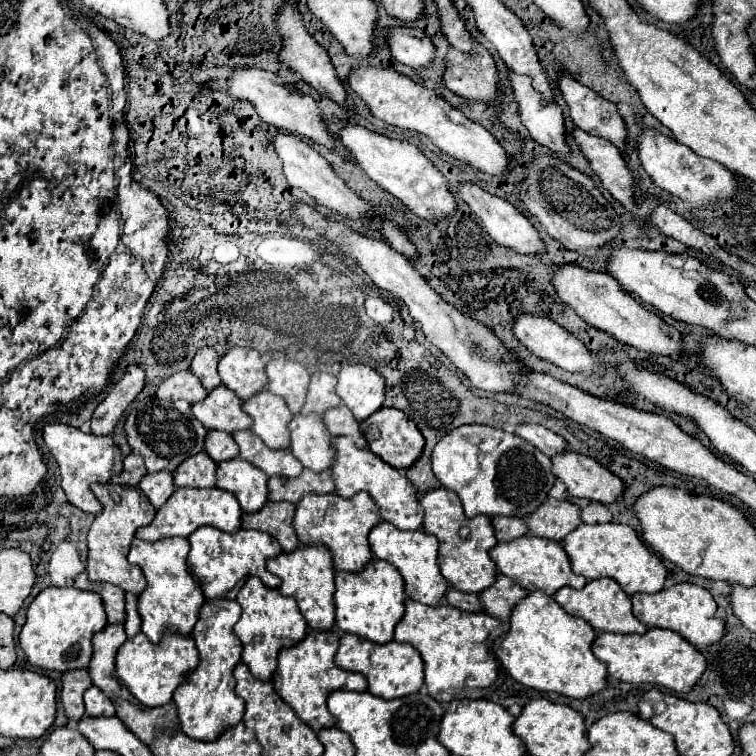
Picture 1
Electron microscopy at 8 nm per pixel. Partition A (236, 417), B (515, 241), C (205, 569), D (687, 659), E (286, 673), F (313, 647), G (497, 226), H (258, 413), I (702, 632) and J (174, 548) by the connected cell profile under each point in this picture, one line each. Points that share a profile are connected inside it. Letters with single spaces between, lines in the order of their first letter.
A
B G
C
D
E F
H
I
J

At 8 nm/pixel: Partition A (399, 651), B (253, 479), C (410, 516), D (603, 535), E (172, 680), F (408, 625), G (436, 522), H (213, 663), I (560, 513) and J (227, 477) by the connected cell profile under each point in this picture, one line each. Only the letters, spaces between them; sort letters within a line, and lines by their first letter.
A
B J
C
D
E
F
G
H
I

